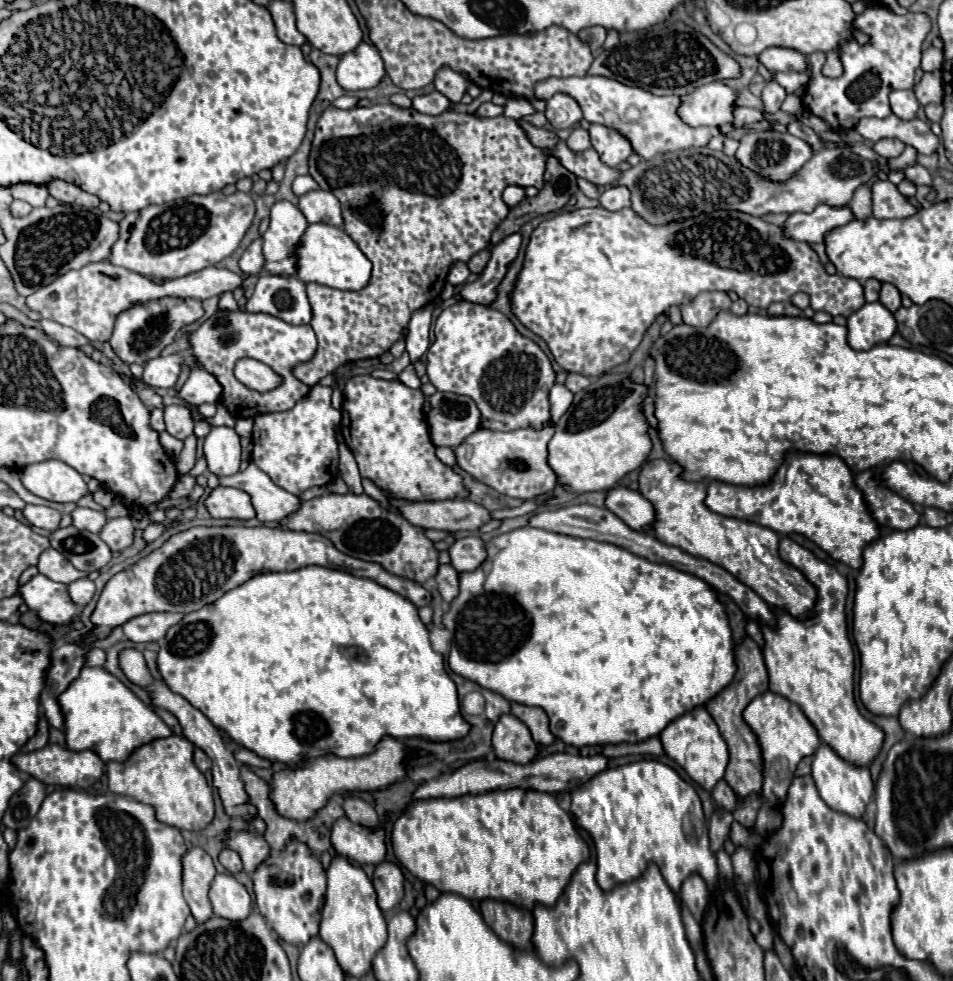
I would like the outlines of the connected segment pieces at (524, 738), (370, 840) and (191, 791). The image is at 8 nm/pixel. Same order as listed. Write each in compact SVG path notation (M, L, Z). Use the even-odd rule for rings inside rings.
M502 714L492 732L492 746L496 758L514 764L528 764L536 758L538 746L528 734L528 726L512 714Z
M342 816L334 822L334 830L330 832L332 846L340 856L346 856L358 864L380 864L384 860L386 846L382 830L372 832Z
M178 734L142 744L130 754L126 762L106 764L108 788L114 794L130 796L142 804L154 806L156 816L164 824L176 826L180 830L202 830L214 818L214 800L212 788L208 786L204 774L192 762L192 750L194 744Z

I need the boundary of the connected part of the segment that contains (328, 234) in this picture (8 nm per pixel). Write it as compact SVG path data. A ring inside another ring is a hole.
M308 224L294 254L296 254L298 278L302 278L304 282L318 282L338 290L364 288L372 272L372 264L368 262L368 258L364 258L364 254L352 242L352 238L348 238L348 234L344 234L342 228L328 226L328 224Z

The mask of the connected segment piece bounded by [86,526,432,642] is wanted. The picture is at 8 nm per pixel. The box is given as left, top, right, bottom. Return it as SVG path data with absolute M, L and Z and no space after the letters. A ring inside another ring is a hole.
M194 526L170 536L158 550L150 552L148 556L140 558L136 564L114 574L108 580L92 614L96 630L86 638L86 642L106 636L114 626L124 624L128 618L148 612L188 614L192 610L200 610L200 606L206 606L208 602L214 602L228 590L254 578L256 574L292 572L310 564L332 570L344 570L360 578L370 578L380 586L404 596L418 608L430 604L432 600L430 592L422 584L388 574L376 562L364 562L360 558L342 554L322 534L268 526Z

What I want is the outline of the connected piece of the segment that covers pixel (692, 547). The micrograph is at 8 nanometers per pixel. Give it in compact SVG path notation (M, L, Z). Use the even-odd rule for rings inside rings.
M650 460L640 468L640 494L654 506L654 536L696 558L710 560L748 584L768 606L786 608L796 618L806 618L816 602L816 588L800 570L778 556L778 534L756 522L728 518L704 506L706 484L680 478L682 468L668 460Z

